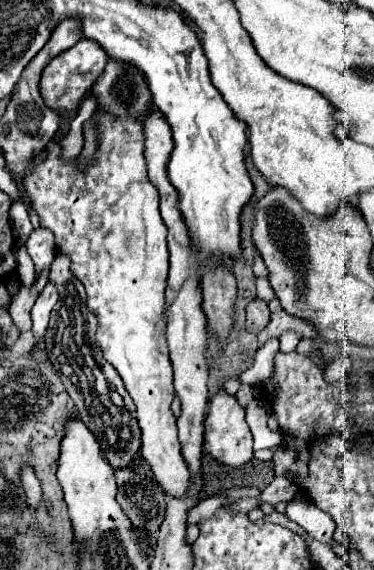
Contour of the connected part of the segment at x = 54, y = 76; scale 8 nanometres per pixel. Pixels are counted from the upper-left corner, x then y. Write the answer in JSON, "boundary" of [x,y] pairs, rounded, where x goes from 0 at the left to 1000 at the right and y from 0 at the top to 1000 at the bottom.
{"boundary":[[[217,68],[201,82],[190,82],[184,89],[168,89],[163,96],[142,100],[126,114],[120,125],[110,125],[110,139],[104,139],[104,160],[110,170],[120,177],[126,188],[136,188],[142,195],[152,195],[158,202],[179,202],[179,209],[201,209],[217,177],[227,174],[227,167],[243,160],[249,146],[259,142],[259,135],[275,128],[286,114],[286,96],[281,86],[270,86],[259,75],[249,75],[243,68]]]}

